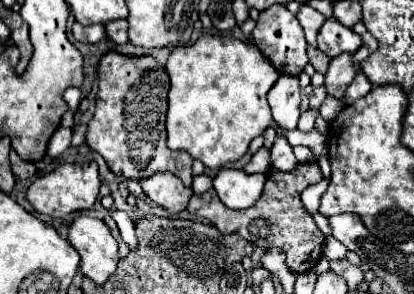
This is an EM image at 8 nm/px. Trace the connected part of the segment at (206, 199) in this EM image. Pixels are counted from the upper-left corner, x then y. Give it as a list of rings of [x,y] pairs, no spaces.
[[[300,163],[294,171],[288,171],[288,173],[278,171],[278,169],[270,169],[264,191],[252,207],[240,209],[240,211],[226,209],[226,205],[222,205],[222,201],[218,201],[218,195],[214,193],[214,189],[210,189],[202,197],[194,195],[190,199],[188,211],[192,215],[206,217],[208,221],[212,221],[212,225],[224,235],[238,233],[246,241],[250,241],[252,245],[262,247],[262,249],[280,247],[286,253],[286,267],[292,273],[306,273],[306,271],[312,271],[316,267],[316,263],[320,261],[324,237],[318,231],[314,219],[302,209],[300,191],[306,185],[320,181],[320,177],[322,177],[322,173],[316,163]]]

